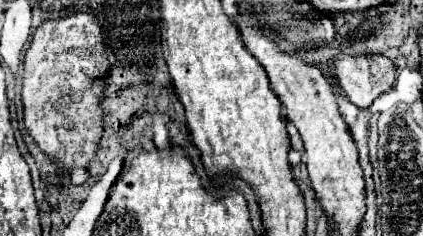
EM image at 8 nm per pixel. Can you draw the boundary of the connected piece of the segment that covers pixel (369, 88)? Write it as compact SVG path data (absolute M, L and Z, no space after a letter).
M337 52L333 58L335 78L359 108L369 108L373 100L387 92L395 82L395 68L389 58L381 54L357 54L347 56Z

